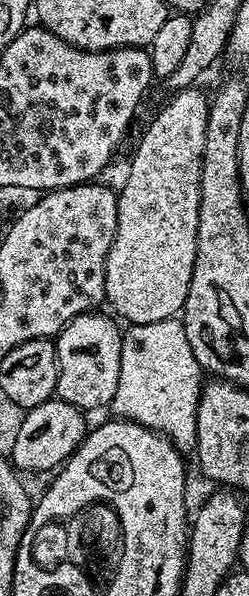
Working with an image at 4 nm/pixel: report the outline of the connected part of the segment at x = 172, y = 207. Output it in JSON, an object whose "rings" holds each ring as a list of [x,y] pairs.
{"rings":[[[200,88],[177,90],[171,97],[153,116],[152,123],[145,128],[144,135],[132,154],[124,187],[119,187],[118,190],[118,228],[114,244],[110,244],[110,252],[106,256],[104,296],[107,305],[112,305],[117,310],[115,313],[121,319],[125,318],[125,323],[134,326],[177,317],[186,304],[186,296],[190,292],[190,276],[194,272],[202,148],[210,98]]]}

